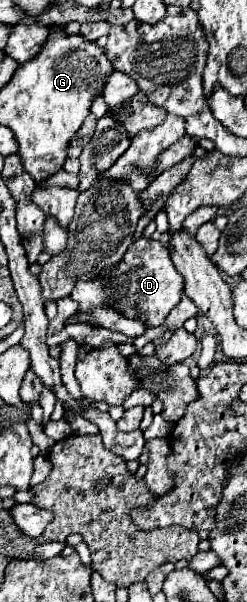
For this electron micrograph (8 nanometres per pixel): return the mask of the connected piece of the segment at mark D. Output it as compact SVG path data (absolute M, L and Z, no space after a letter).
M138 239L126 251L124 259L118 263L114 275L110 275L108 281L104 277L98 277L94 281L78 281L70 297L80 303L82 313L90 313L100 305L112 305L120 313L124 313L128 319L134 319L140 313L148 315L146 327L152 327L152 325L164 323L172 307L180 303L182 291L184 291L184 279L176 271L168 249L160 241Z

